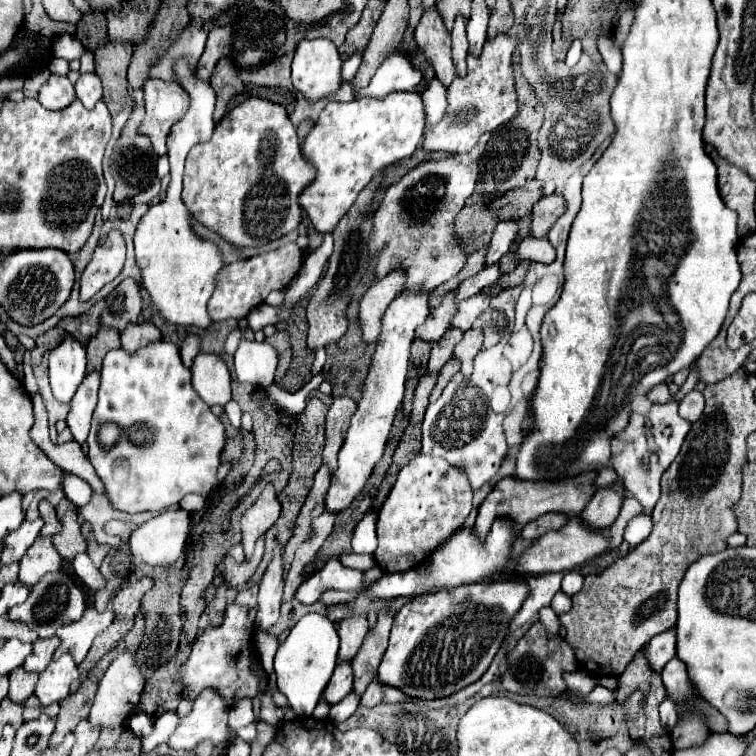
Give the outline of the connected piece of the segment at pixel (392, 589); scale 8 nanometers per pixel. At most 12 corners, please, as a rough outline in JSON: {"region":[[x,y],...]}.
{"region":[[513,522],[485,542],[463,528],[417,568],[365,588],[383,600],[475,584],[503,572]]}

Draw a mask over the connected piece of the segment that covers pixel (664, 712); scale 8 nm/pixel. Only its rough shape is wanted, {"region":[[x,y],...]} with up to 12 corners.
{"region":[[669,697],[661,704],[661,724],[673,728],[677,708]]}

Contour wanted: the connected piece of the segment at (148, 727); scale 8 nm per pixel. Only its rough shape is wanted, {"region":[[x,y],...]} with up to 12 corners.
{"region":[[137,706],[127,714],[127,726],[145,736],[153,720]]}

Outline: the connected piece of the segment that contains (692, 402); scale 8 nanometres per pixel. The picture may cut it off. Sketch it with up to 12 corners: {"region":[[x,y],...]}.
{"region":[[691,390],[679,404],[679,414],[695,422],[705,406],[703,394]]}

